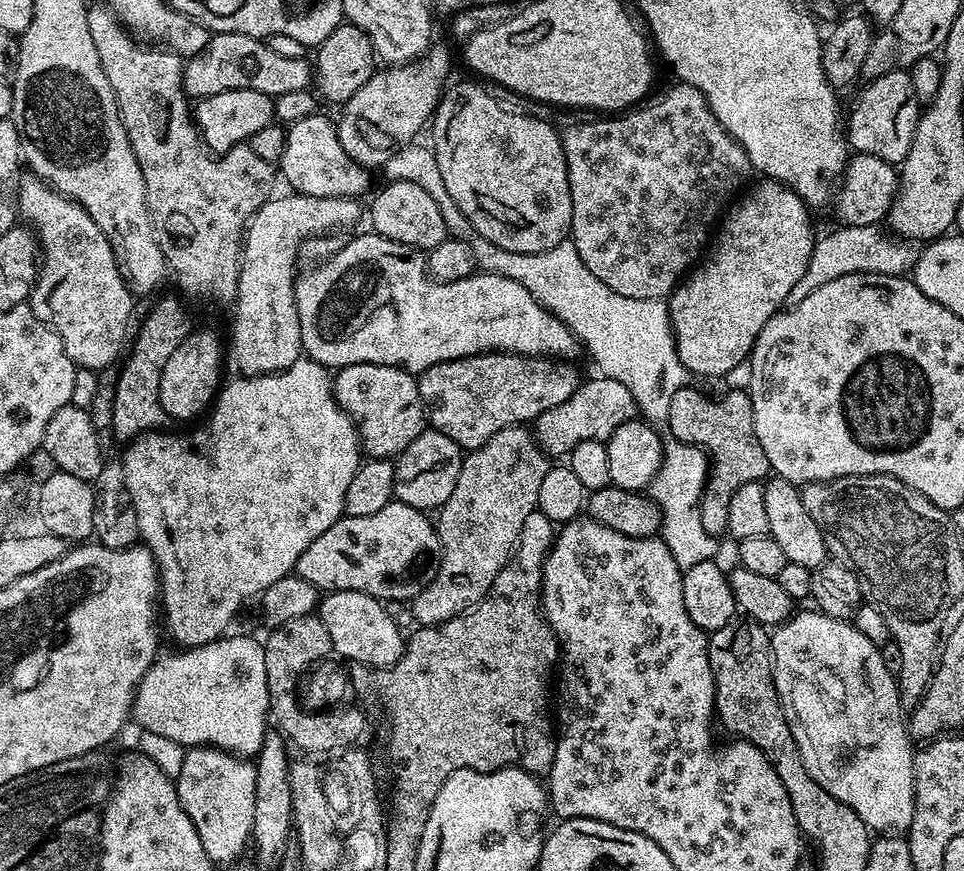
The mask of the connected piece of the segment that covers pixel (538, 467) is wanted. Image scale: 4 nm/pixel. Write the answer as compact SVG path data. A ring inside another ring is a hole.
M524 426L498 430L481 448L473 448L465 455L458 482L454 482L450 498L438 510L440 517L434 520L440 569L412 600L417 625L445 624L463 612L471 612L488 595L494 578L516 551L526 518L537 511L538 490L549 467L548 453Z

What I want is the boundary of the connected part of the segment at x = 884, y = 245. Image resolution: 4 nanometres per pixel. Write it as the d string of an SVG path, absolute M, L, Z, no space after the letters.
M867 224L866 226L840 226L837 229L837 232L824 237L821 235L817 239L806 272L787 295L787 307L798 305L808 294L818 290L818 286L826 286L826 282L834 282L834 278L842 278L846 274L869 272L904 276L911 273L913 266L916 265L917 249L903 238L893 238L883 227Z

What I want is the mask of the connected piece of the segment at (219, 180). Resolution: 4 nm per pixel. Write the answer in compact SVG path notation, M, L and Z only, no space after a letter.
M93 3L88 10L88 21L90 38L94 38L94 47L98 50L98 62L102 62L106 78L110 78L114 98L120 107L122 126L130 138L134 158L138 158L138 166L146 182L148 212L160 235L160 248L164 251L167 267L177 272L179 291L189 301L197 300L200 304L231 305L236 299L240 254L248 223L255 212L274 196L272 183L277 173L273 165L258 158L247 143L235 144L223 154L208 151L196 126L189 97L184 95L185 61L177 53L163 46L145 46L120 23L107 3Z

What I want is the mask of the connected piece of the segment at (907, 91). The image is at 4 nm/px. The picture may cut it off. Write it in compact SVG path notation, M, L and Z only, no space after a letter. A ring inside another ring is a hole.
M907 71L882 74L882 78L874 78L863 85L860 97L852 108L852 113L846 116L846 139L856 152L874 154L874 158L882 158L887 164L897 166L903 164L906 154L912 145L916 133L916 124L920 120L922 105L916 100L914 86Z

